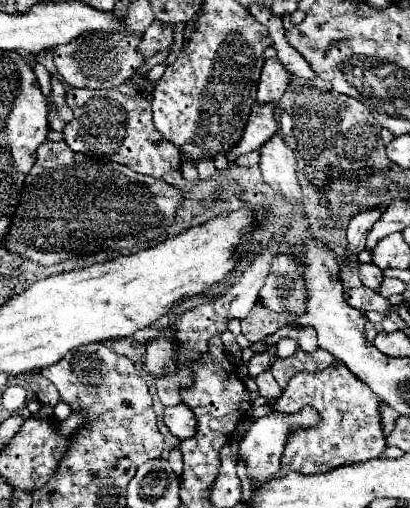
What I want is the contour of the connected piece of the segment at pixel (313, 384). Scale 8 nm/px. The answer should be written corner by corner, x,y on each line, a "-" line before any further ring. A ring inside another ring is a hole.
341,361
333,367
319,373
297,373
283,395
277,399
273,410
281,413
296,413
305,406
313,407
320,415
321,425
309,431
295,431
285,445
281,457
281,473
297,471
297,473
325,473
345,463
369,461
381,455
385,447
381,417
377,411
379,397
357,379
-
365,399
365,405
361,403

